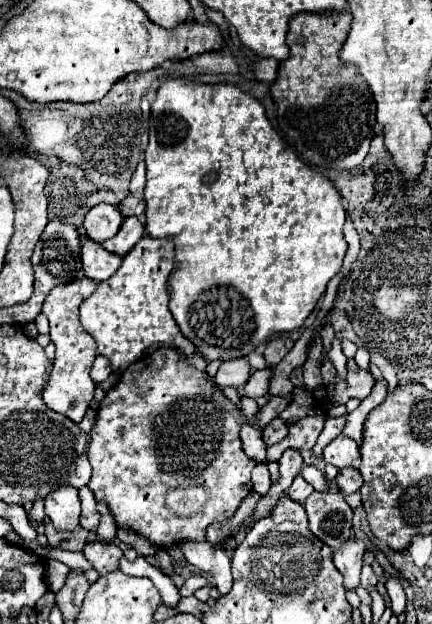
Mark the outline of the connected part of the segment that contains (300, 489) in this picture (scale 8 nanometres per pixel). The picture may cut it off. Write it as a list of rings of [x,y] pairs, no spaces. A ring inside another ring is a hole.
[[[296,476],[296,480],[292,482],[292,486],[286,490],[286,494],[288,494],[292,500],[296,500],[296,502],[304,502],[312,492],[314,492],[312,484],[308,484],[302,476]]]

